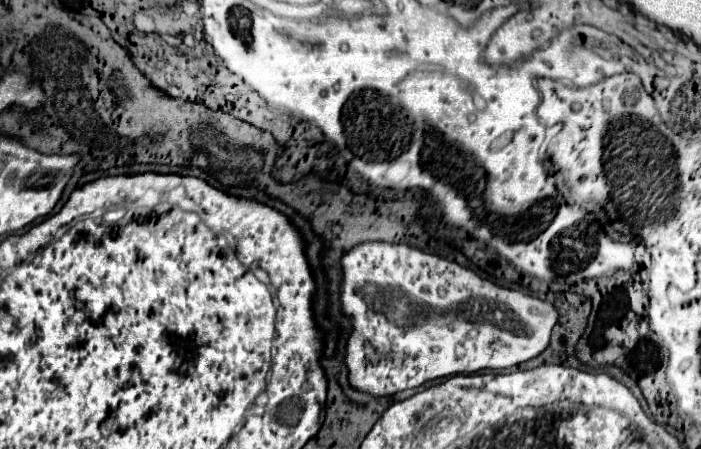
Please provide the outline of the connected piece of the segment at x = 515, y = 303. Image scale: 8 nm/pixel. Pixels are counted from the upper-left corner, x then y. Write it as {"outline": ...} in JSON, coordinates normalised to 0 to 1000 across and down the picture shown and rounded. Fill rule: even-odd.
{"outline":[[[516,541],[488,572],[488,599],[488,693],[502,706],[494,786],[499,853],[531,880],[559,880],[625,840],[679,831],[688,822],[722,822],[753,804],[782,773],[785,737],[796,710],[793,688],[779,670],[742,648],[716,644],[653,586],[573,541]],[[679,724],[685,724],[685,751],[673,751]]]}

